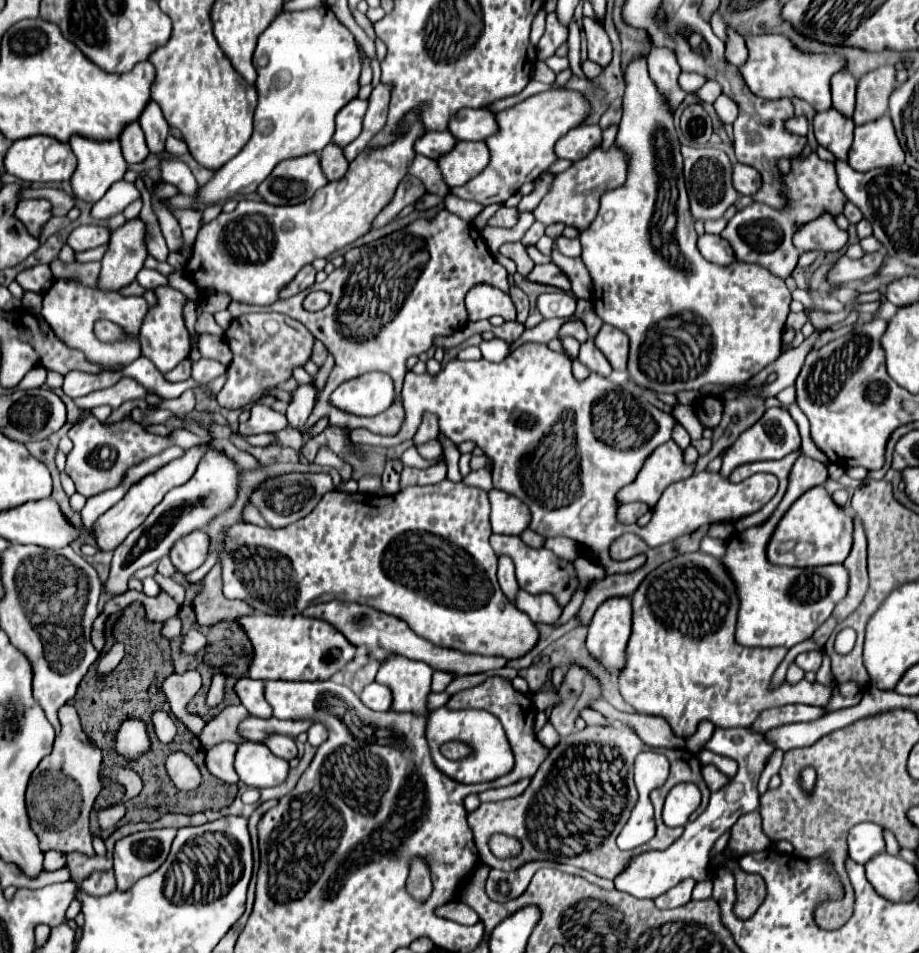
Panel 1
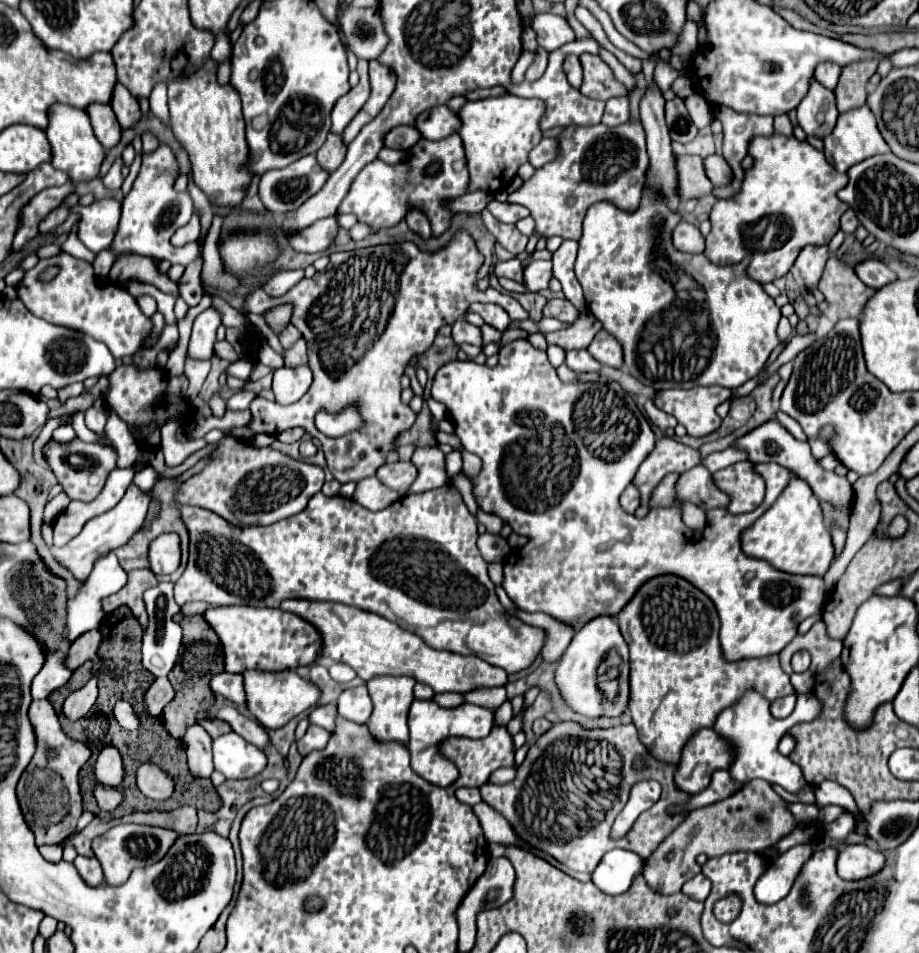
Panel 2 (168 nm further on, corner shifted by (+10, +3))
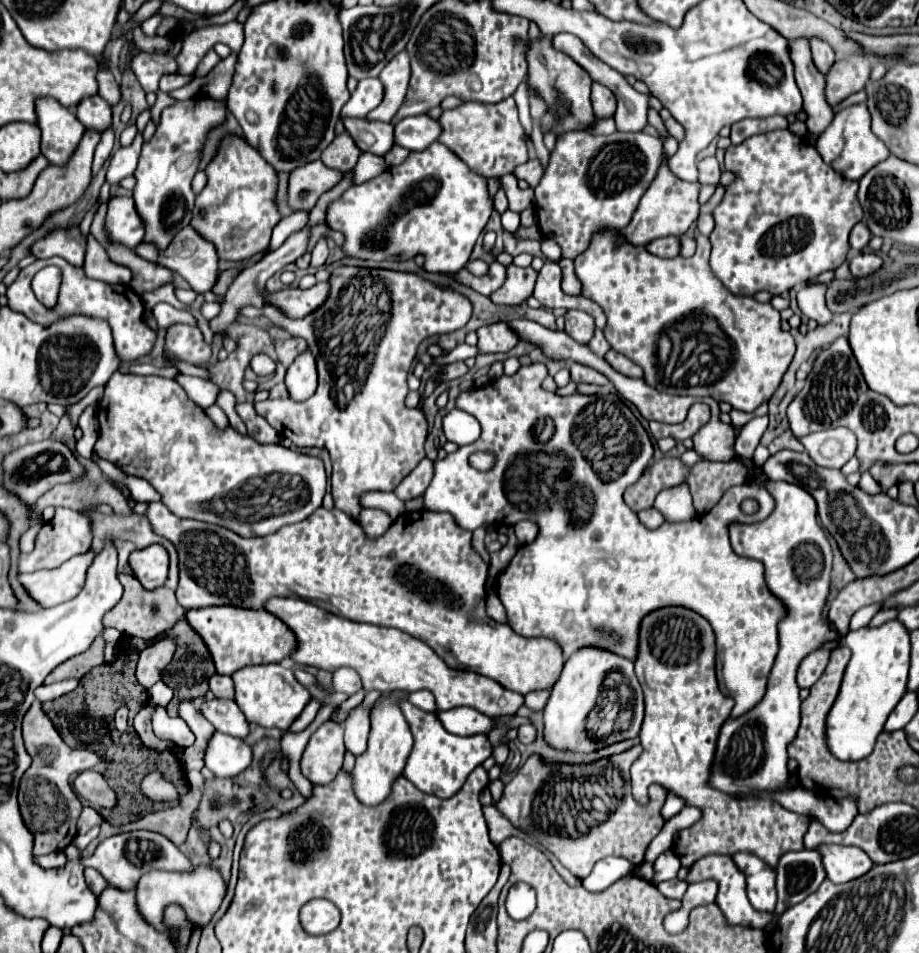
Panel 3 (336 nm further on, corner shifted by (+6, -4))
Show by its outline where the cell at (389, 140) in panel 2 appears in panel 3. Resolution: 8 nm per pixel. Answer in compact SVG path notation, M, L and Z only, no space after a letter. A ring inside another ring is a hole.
M344 120L344 126L362 152L384 156L396 144L392 124L370 122L370 120Z

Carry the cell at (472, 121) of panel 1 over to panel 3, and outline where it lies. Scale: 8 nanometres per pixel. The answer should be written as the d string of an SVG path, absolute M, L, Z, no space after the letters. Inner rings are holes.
M428 114L404 118L394 128L396 144L404 146L408 150L424 150L430 144L434 144L442 134L442 126L438 120L430 118Z

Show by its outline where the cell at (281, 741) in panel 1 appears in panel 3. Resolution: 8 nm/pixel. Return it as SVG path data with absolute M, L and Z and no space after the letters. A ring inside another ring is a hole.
M222 698L206 700L202 704L202 714L222 734L230 734L240 740L244 740L250 734L250 726L234 700L222 700Z

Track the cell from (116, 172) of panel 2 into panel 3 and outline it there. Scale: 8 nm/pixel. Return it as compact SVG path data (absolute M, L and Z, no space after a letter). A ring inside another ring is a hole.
M136 134L134 142L128 148L120 148L108 166L108 174L106 180L110 184L118 184L122 178L132 176L136 172L136 164L138 164L138 156L140 156L140 148L142 148L142 134Z

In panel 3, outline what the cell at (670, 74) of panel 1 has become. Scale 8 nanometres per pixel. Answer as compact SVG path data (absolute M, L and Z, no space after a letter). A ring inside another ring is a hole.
M664 156L662 166L658 168L658 174L654 178L654 184L650 184L650 188L642 196L632 216L632 222L620 230L622 236L632 244L644 244L644 246L662 236L682 236L690 228L690 224L698 218L700 210L698 190L700 190L699 182L684 182L678 176L674 176L674 172L668 166L668 156Z

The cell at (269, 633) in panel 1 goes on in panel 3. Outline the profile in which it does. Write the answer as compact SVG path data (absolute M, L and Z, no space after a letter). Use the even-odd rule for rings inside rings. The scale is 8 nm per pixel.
M210 606L202 610L188 610L186 614L190 626L206 640L210 654L214 658L216 670L220 674L232 676L236 670L256 664L278 664L288 658L298 642L294 632L266 610L246 610L236 606Z

